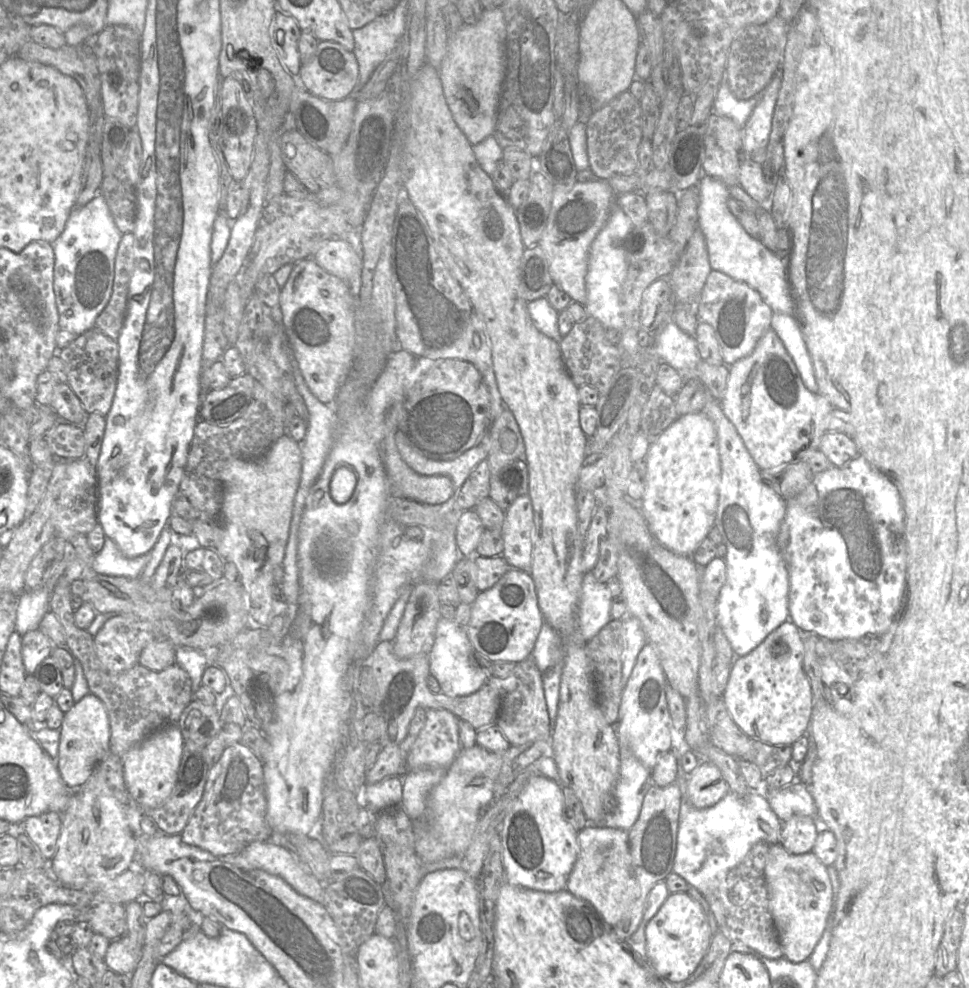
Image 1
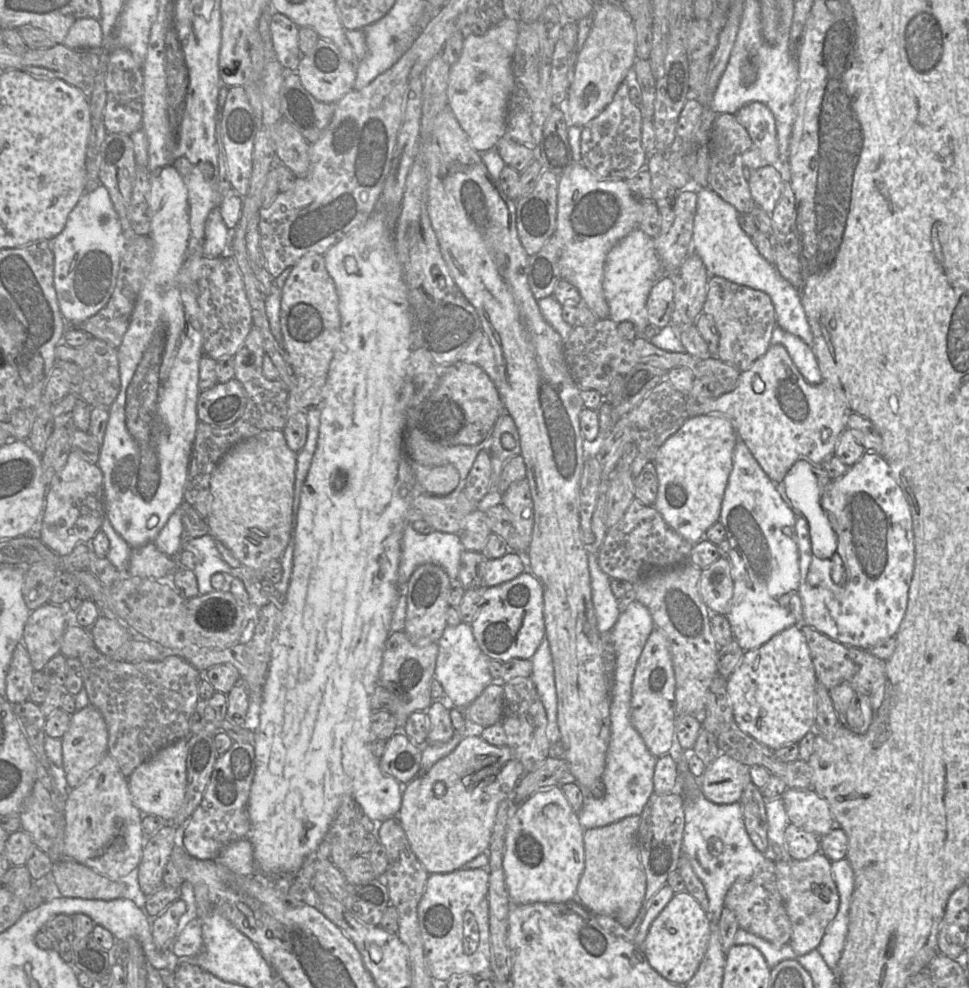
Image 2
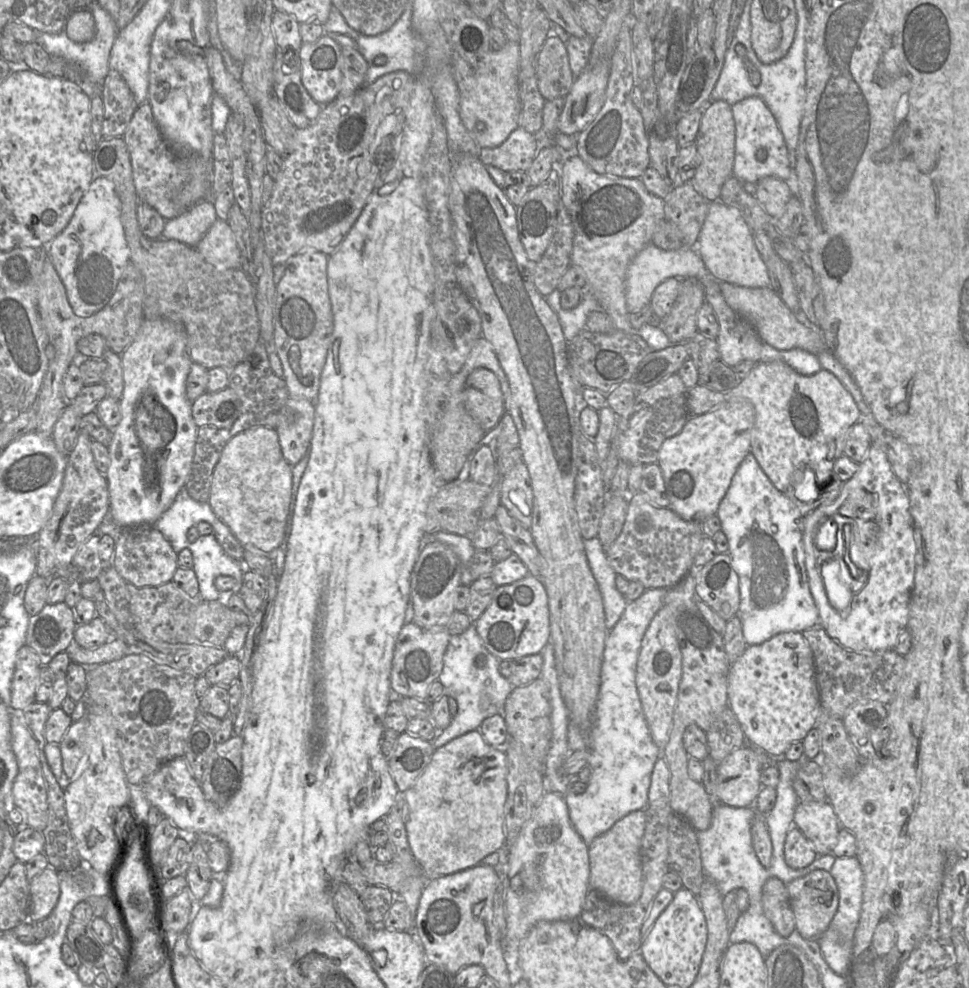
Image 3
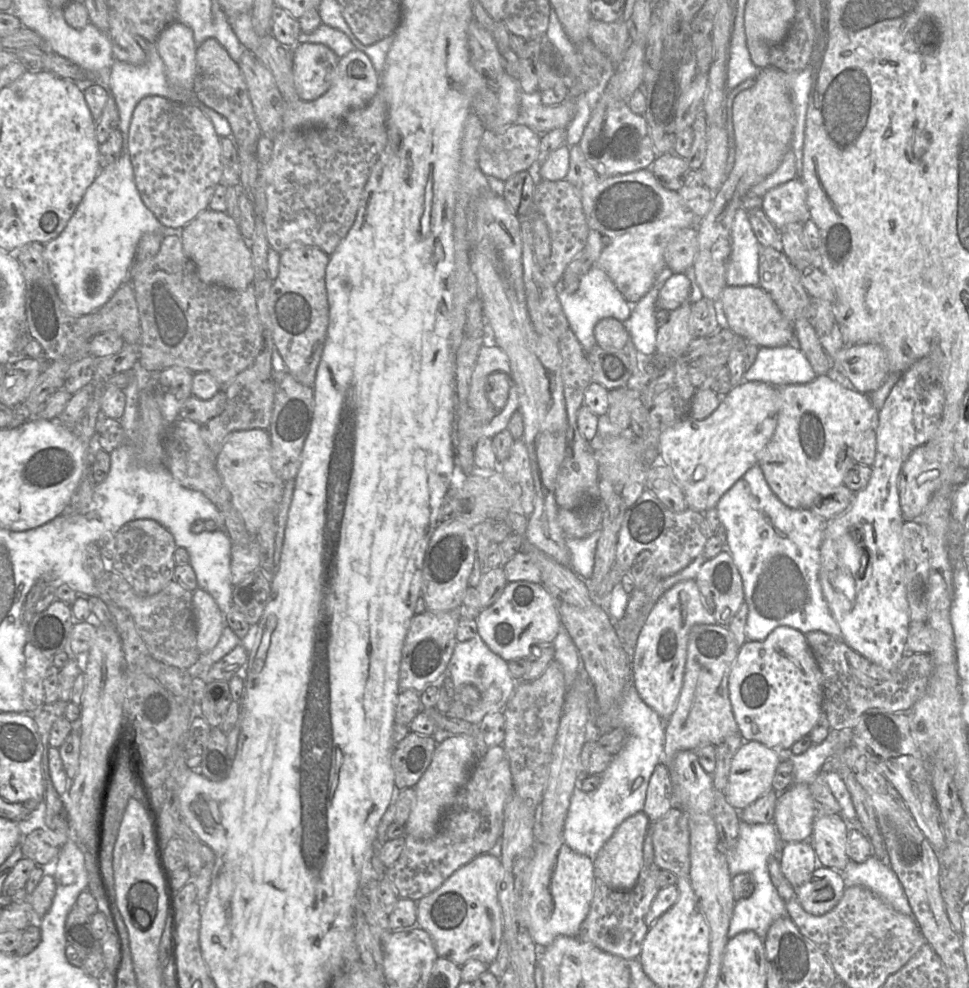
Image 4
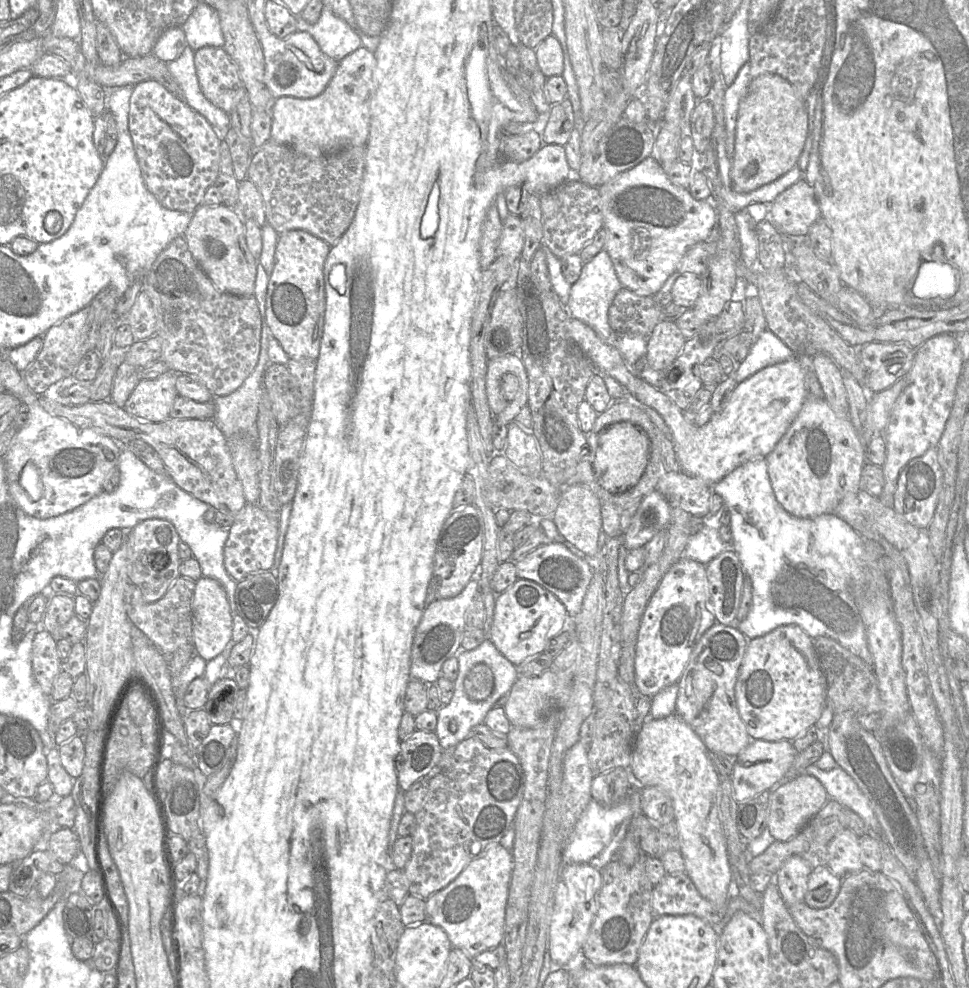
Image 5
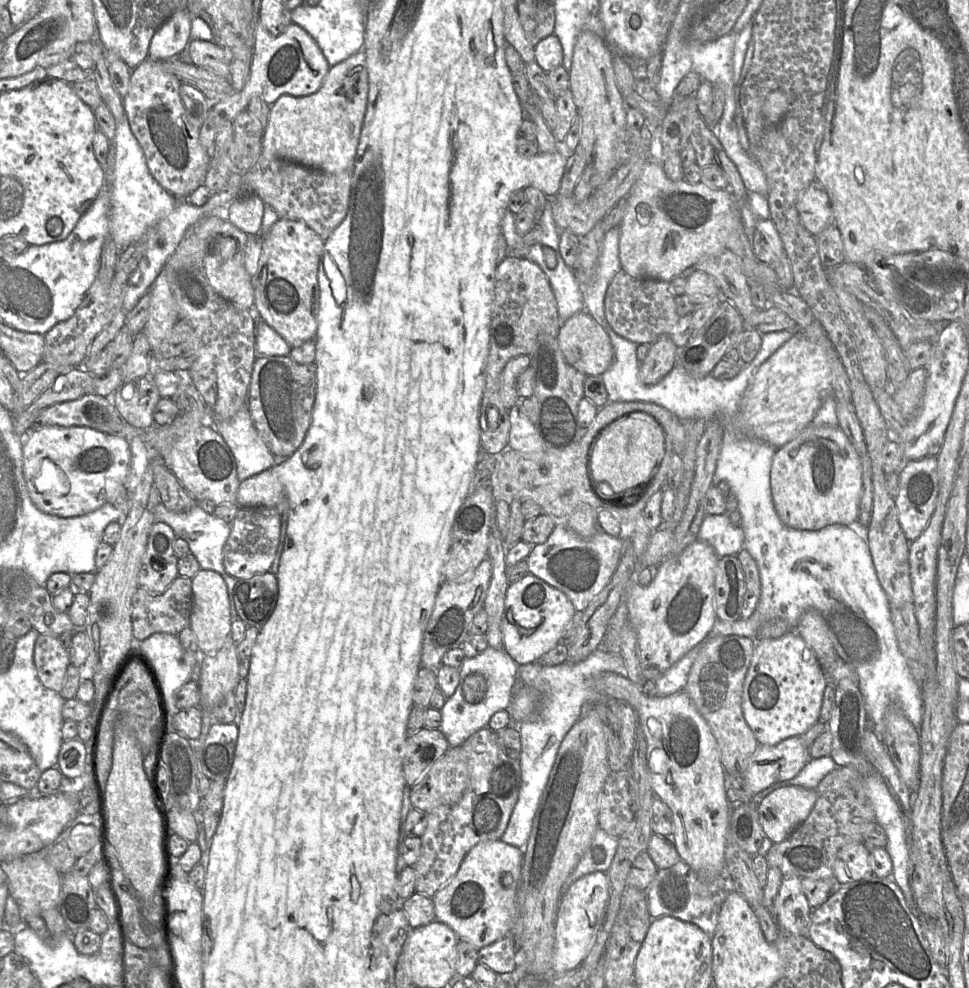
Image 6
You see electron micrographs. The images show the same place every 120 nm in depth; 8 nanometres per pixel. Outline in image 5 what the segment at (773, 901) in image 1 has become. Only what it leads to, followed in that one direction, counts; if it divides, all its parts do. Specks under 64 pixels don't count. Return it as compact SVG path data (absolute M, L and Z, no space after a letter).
M827 866L814 869L808 880L805 903L815 909L830 906L836 899L841 884L842 879Z

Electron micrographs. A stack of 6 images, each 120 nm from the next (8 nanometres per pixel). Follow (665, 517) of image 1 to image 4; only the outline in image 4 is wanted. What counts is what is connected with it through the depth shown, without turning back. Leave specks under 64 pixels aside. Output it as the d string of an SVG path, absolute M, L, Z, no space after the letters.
M742 381L722 396L719 406L703 420L685 418L660 434L659 454L671 468L680 484L688 509L705 513L717 506L720 498L750 469L759 462L760 454L770 441L777 425L781 395L776 386L760 381Z

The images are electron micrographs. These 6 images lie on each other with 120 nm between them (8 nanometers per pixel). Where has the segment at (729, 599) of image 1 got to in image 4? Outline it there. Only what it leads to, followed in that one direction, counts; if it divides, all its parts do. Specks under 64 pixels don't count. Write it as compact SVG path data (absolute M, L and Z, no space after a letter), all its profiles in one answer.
M759 464L746 471L720 498L716 508L727 531L726 549L731 553L743 581L744 599L748 605L747 640L763 641L779 626L797 629L805 635L821 631L842 640L841 630L823 596L819 580L820 548L827 520L810 509L793 509L784 505L769 487Z

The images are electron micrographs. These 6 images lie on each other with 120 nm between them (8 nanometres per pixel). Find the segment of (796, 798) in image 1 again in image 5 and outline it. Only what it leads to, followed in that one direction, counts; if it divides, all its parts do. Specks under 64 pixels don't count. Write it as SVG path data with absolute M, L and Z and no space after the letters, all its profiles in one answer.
M845 828L832 839L827 867L841 879L864 869L859 837L852 830Z

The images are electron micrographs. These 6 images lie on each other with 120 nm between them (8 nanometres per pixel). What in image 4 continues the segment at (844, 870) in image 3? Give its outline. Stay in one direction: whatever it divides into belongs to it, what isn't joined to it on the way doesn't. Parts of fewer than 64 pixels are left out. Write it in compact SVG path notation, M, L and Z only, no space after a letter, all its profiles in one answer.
M871 856L863 863L850 860L847 867L840 873L846 887L867 888L895 911L907 916L913 915L905 892L889 864L884 864L875 856Z

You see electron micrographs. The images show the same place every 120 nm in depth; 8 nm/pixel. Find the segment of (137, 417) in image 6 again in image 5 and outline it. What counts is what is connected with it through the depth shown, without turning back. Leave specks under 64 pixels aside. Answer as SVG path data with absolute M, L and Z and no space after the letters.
M168 371L154 379L140 380L125 402L124 410L142 420L152 422L159 422L170 418L170 409L178 396L175 386L176 376L177 374L175 372Z

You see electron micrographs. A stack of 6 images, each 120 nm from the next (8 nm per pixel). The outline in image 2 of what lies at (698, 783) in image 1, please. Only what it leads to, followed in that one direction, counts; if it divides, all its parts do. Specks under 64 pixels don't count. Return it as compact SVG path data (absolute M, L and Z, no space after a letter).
M720 753L699 779L700 789L707 800L715 804L740 803L749 782L750 767Z

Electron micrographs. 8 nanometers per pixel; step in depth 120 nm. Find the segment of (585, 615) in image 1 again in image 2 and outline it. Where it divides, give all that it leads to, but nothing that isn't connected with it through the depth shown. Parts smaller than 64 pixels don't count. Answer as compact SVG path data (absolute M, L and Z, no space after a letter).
M587 553L588 567L597 628L600 633L605 633L613 629L621 613L618 609L618 599L611 590L611 578L600 569L597 553Z

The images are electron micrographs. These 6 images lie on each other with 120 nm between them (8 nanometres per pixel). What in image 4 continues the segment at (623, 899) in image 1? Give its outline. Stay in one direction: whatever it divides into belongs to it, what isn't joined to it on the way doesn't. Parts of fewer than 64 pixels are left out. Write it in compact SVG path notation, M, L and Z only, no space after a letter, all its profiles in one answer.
M640 811L624 820L593 859L595 878L615 890L630 890L638 879L643 860L643 848L650 820Z

